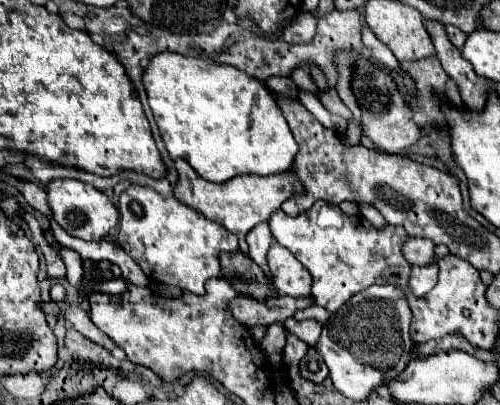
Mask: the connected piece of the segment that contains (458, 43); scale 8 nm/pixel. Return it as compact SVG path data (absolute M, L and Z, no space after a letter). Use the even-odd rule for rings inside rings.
M448 25L448 27L446 27L446 33L448 33L450 41L454 43L454 47L458 47L458 49L464 47L464 39L468 37L466 33L462 33L462 31L460 31L458 27L454 27L454 25Z

